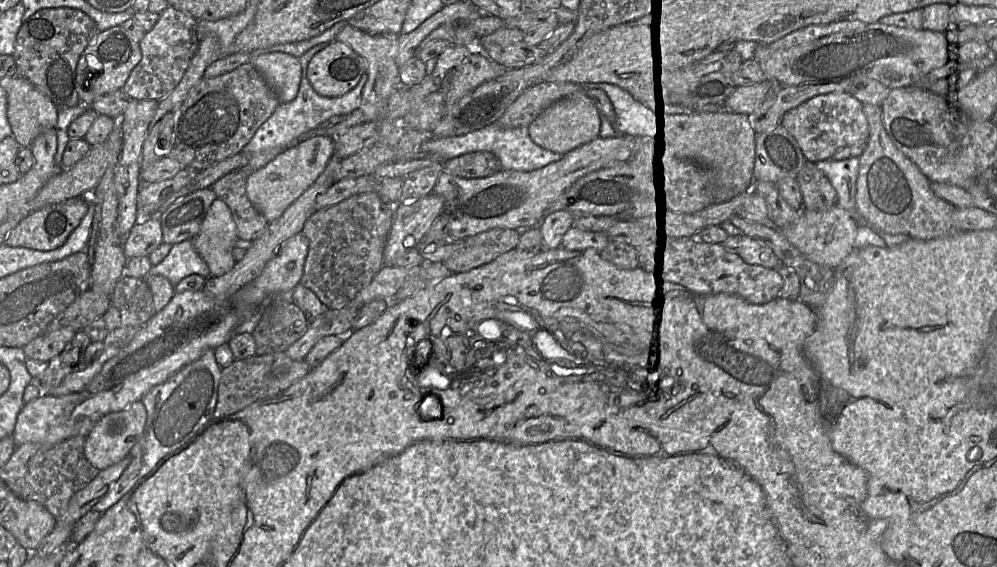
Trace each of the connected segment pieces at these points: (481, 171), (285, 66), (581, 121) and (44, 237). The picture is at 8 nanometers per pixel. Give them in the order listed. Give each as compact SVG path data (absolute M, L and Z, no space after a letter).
M479 151L463 154L443 162L443 169L450 175L473 179L490 176L502 169L499 159L490 152Z
M270 52L252 58L250 63L266 78L280 103L293 101L302 78L298 57L283 52Z
M586 97L561 99L543 110L527 127L533 142L543 149L564 155L599 137L600 114Z
M71 198L49 204L24 218L7 235L4 244L12 247L25 247L41 251L51 251L62 246L69 235L81 223L90 204L83 198Z

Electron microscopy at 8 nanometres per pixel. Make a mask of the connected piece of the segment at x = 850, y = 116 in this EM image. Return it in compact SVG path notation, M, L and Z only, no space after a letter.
M848 92L815 96L787 111L781 125L793 135L809 162L833 158L839 150L869 138L869 123L860 100Z

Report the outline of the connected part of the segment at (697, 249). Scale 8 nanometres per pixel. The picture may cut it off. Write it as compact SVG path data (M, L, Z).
M701 235L675 242L661 249L652 272L658 278L673 280L696 294L731 294L751 304L765 304L779 297L784 280L779 269L746 263L723 243L701 240Z

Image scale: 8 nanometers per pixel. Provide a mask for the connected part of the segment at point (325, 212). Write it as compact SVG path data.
M364 193L316 211L301 232L308 239L309 248L300 284L311 290L329 309L342 309L351 303L384 266L384 249L394 221L395 207L384 202L377 193Z

